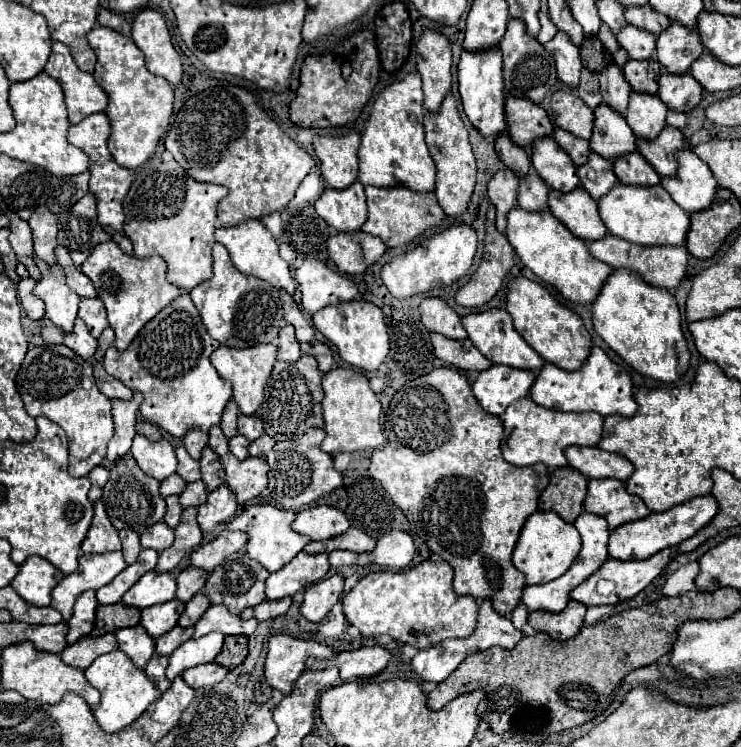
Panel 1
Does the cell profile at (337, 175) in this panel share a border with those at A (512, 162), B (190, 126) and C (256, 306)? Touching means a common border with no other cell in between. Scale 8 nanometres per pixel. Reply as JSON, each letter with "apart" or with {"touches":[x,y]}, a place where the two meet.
{"A":"apart","B":{"touches":[315,157]},"C":"apart"}

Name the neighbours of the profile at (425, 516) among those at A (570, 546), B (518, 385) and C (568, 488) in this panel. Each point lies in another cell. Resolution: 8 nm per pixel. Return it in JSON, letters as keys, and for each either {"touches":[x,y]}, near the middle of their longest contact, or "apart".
{"A":{"touches":[514,547]},"B":{"touches":[481,406]},"C":{"touches":[544,489]}}

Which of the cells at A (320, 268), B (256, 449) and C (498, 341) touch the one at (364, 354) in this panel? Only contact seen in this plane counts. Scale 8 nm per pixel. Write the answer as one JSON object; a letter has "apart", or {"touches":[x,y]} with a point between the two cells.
{"A":{"touches":[332,304]},"B":"apart","C":"apart"}

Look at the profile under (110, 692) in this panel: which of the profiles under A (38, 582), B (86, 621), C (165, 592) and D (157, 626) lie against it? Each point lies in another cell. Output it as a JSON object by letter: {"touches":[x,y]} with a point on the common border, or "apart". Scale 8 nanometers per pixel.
{"A":"apart","B":"apart","C":"apart","D":"apart"}

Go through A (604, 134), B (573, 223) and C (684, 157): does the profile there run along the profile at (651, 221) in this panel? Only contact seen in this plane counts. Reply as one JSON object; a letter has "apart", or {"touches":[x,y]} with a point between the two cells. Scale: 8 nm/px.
{"A":"apart","B":{"touches":[601,218]},"C":{"touches":[673,200]}}

